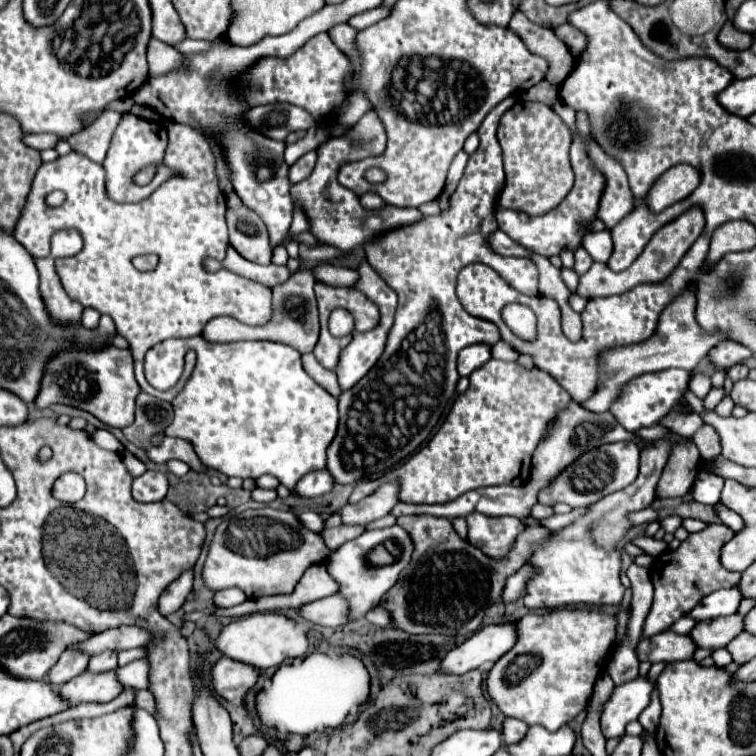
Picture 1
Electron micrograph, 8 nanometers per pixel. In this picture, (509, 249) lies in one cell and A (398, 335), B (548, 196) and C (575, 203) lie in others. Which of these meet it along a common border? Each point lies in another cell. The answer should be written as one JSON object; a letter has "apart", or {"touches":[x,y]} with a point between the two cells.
{"A":{"touches":[495,251]},"B":"apart","C":{"touches":[514,241]}}

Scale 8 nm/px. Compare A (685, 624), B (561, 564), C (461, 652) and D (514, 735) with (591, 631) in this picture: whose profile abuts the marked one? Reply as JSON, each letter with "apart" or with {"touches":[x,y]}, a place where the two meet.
{"A":"apart","B":{"touches":[576,605]},"C":{"touches":[515,642]},"D":{"touches":[519,719]}}

